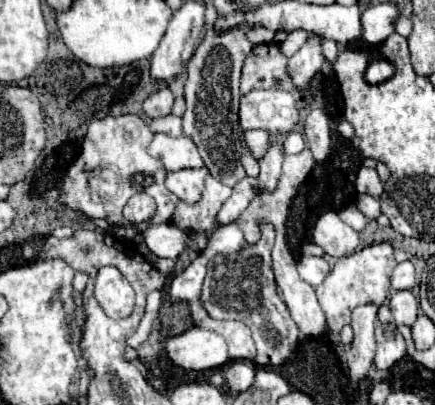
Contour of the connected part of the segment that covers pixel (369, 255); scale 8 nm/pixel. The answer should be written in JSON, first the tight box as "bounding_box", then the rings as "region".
{"bounding_box":[316,242,396,332],"region":[[[388,242],[370,244],[366,248],[356,250],[354,254],[338,258],[334,268],[326,276],[326,280],[316,288],[318,302],[326,314],[326,320],[332,332],[340,332],[346,324],[350,324],[352,308],[364,304],[362,300],[376,300],[376,306],[378,308],[382,306],[390,290],[390,274],[394,266],[396,266],[394,248]]]}

